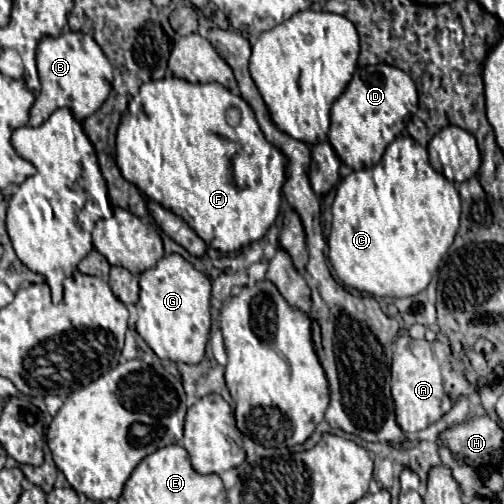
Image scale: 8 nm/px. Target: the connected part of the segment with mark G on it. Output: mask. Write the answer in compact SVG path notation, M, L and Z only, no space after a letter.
M181 254L163 256L155 270L149 268L139 278L141 294L137 302L137 332L149 348L171 362L199 364L205 356L205 344L211 328L211 280L199 272Z

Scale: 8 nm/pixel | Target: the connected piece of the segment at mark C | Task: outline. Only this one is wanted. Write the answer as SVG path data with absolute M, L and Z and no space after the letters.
M397 136L377 166L351 172L339 182L327 238L329 263L341 283L359 292L391 298L415 296L427 288L441 258L449 250L459 228L459 214L459 192L453 182L431 168L427 148L411 140L411 136Z

